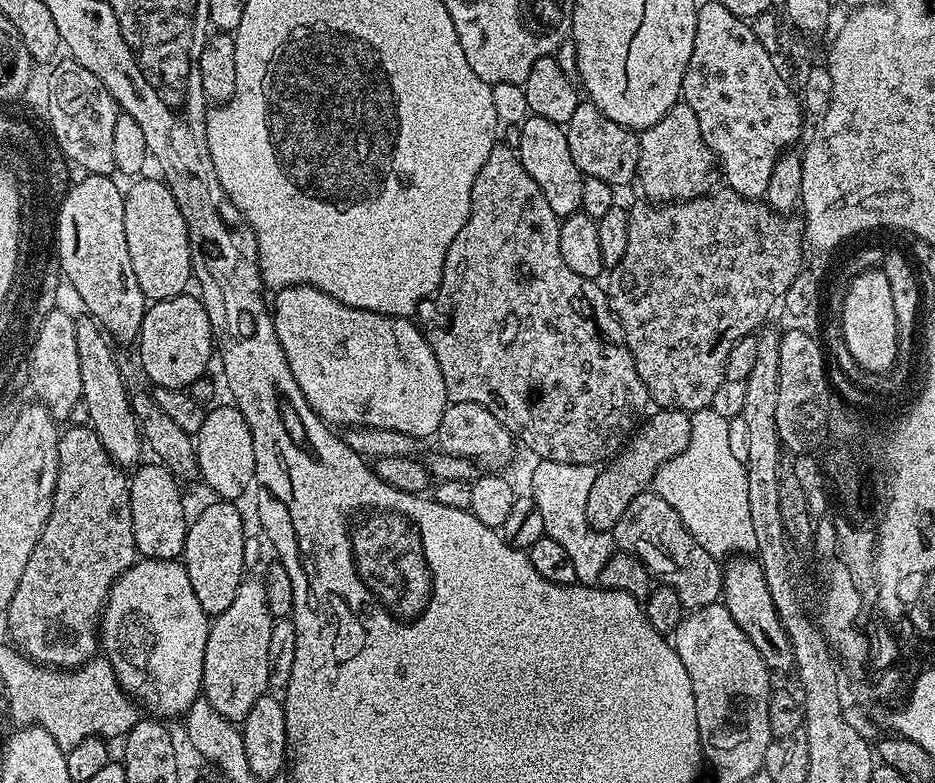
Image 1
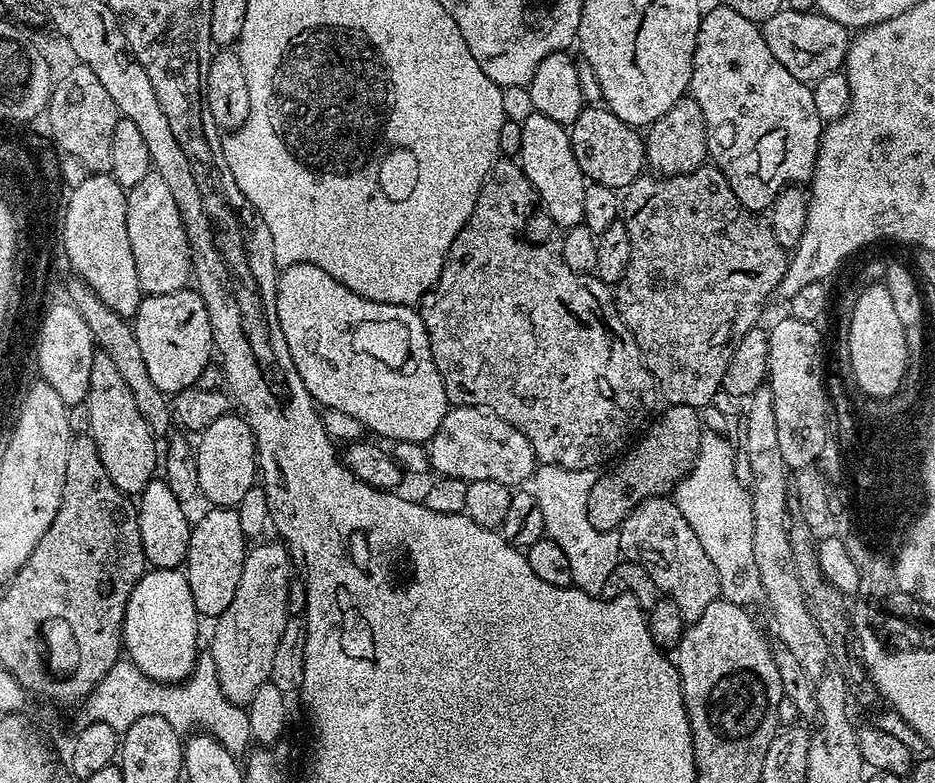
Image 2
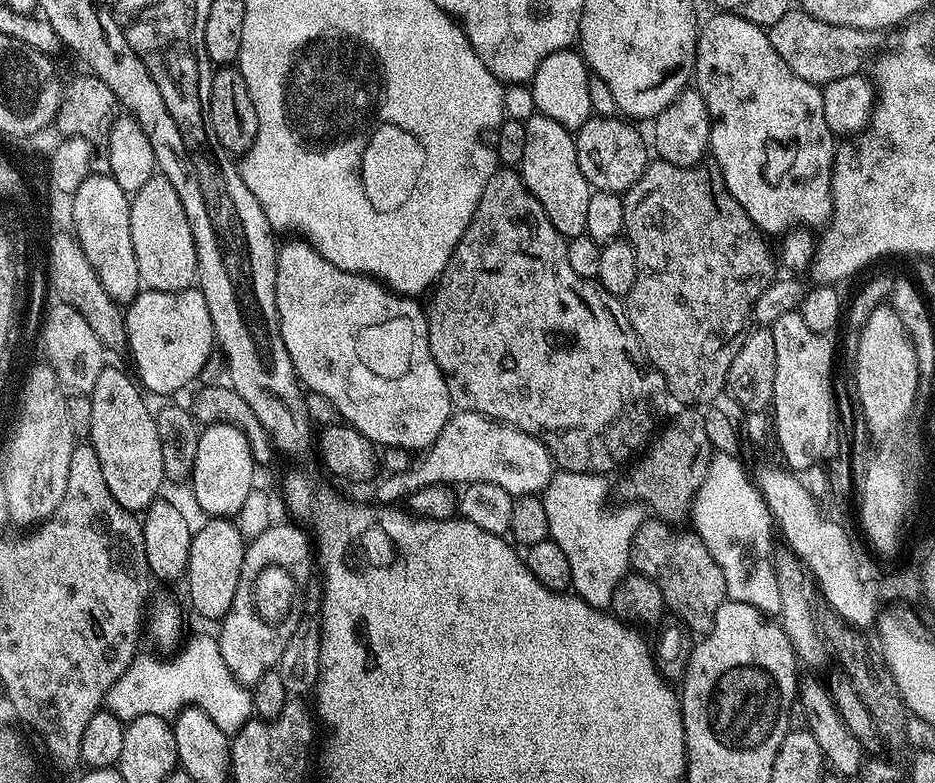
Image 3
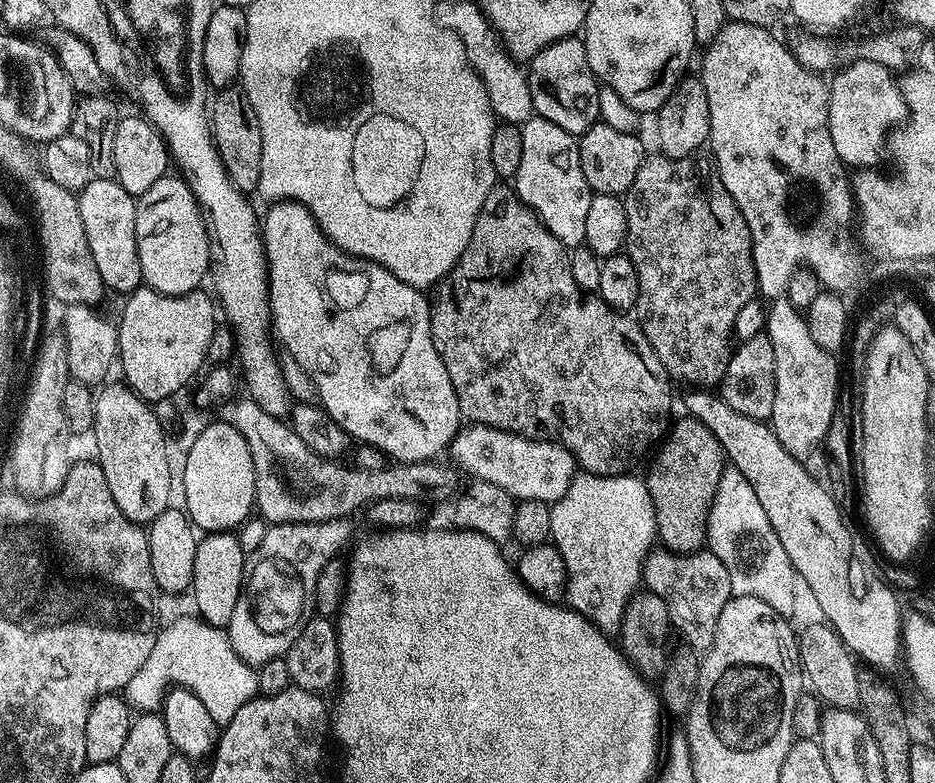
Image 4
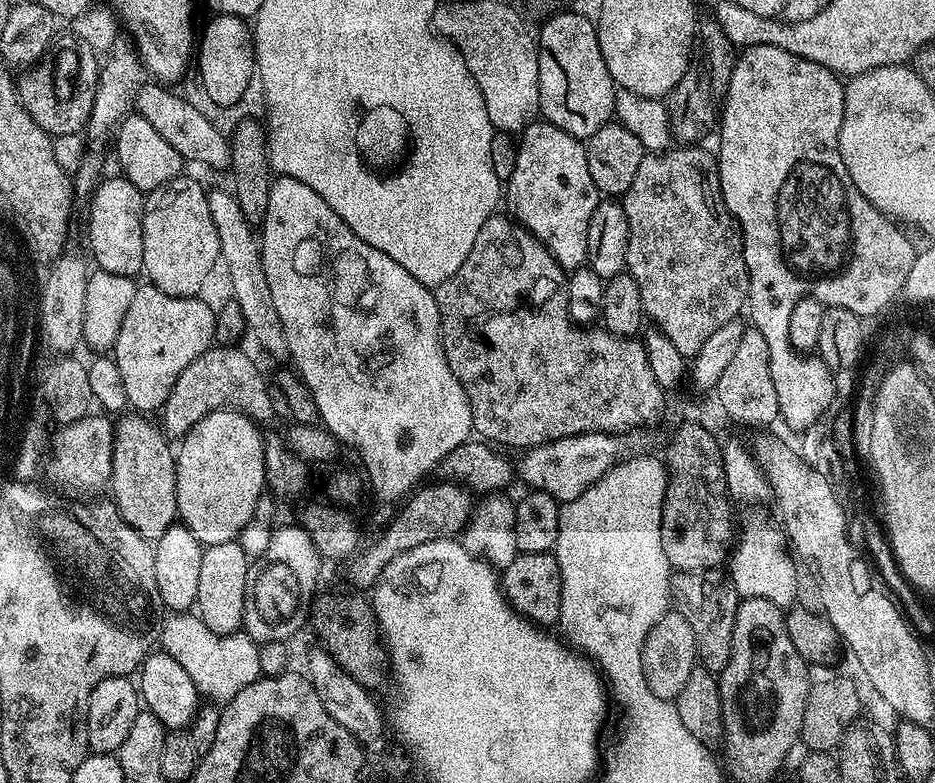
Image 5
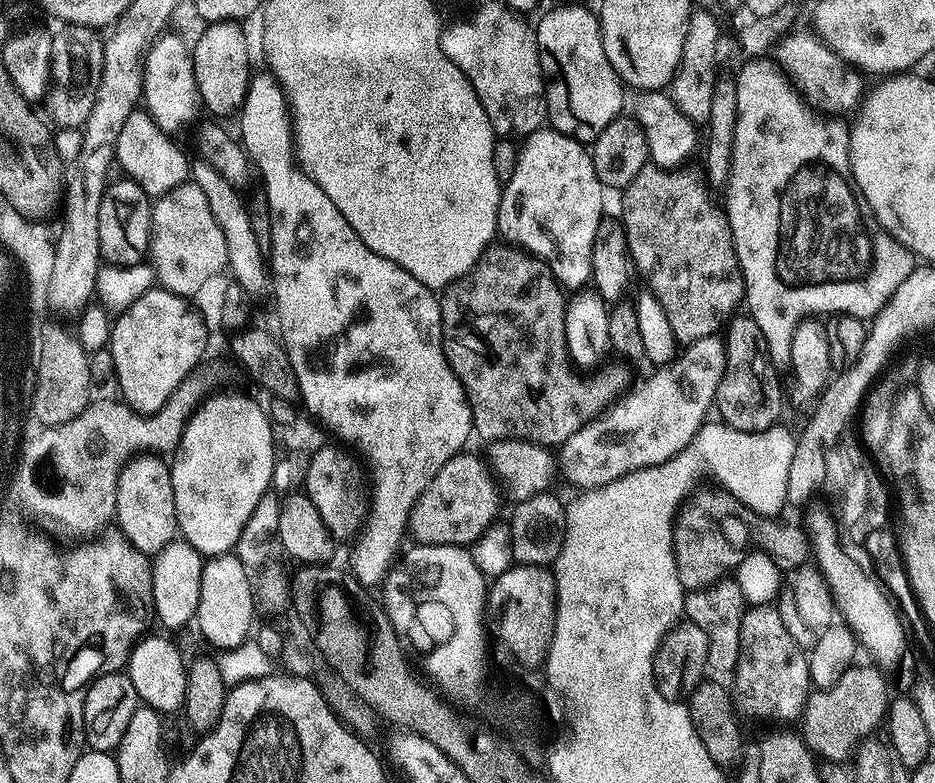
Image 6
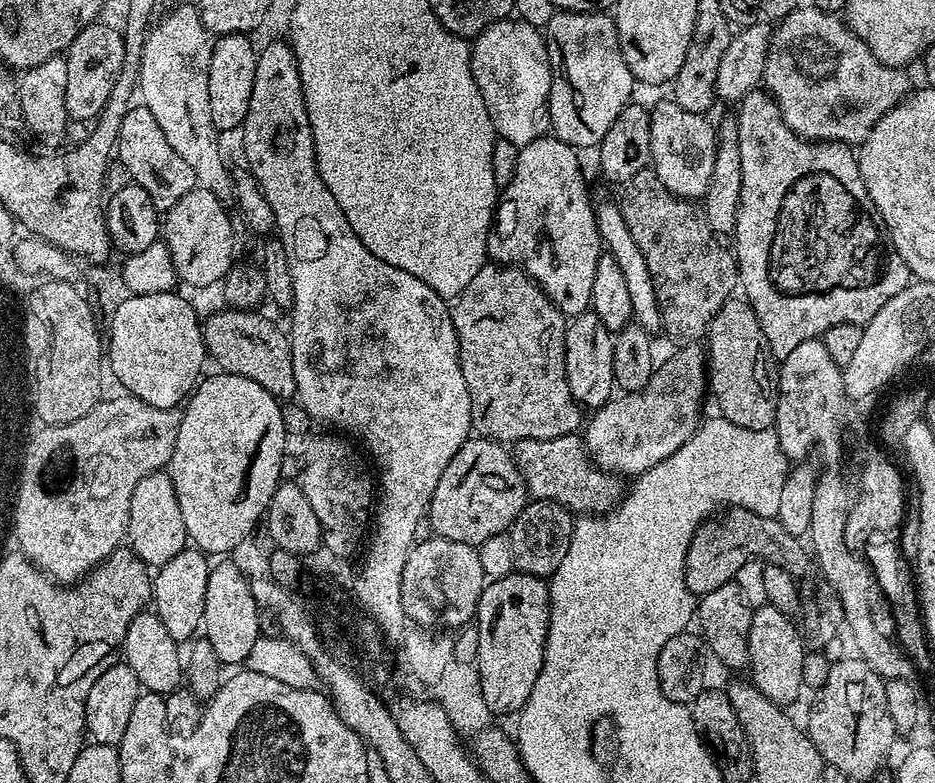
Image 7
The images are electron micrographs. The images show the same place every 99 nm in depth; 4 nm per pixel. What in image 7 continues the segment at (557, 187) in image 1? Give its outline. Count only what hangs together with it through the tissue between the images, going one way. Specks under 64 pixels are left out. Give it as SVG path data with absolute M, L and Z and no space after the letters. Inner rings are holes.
M554 134L544 135L521 147L518 170L514 170L510 186L502 190L488 237L489 257L498 264L523 268L565 318L589 311L594 290L594 270L598 270L598 258L602 255L594 199L588 193L588 184L584 181L584 172L576 156L579 156L577 149Z

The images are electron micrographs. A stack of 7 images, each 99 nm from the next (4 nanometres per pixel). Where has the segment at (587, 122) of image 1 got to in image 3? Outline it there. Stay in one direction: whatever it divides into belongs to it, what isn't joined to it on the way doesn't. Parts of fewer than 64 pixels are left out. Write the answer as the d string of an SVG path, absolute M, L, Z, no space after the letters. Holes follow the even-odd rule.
M593 115L591 120L587 120L575 133L576 153L578 154L578 166L582 170L582 174L593 189L602 192L618 192L625 193L629 188L634 186L634 182L638 182L638 178L642 178L642 174L648 169L650 163L650 148L644 145L644 140L631 128L629 121L616 116L597 116Z

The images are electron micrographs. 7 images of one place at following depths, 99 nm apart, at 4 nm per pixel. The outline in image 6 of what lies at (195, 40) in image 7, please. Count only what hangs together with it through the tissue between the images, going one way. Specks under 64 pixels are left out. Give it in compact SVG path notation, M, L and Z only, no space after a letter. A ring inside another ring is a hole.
M161 35L149 48L148 55L144 57L142 104L148 115L152 117L152 121L163 132L176 134L182 124L195 118L196 108L198 109L198 93L189 45L187 43L184 45L184 40L180 36L168 35ZM196 162L190 168L191 183L202 186L202 194L206 194L206 202L210 202L210 210L214 213L214 222L222 229L222 238L226 238L227 271L232 271L231 279L241 288L248 298L253 296L267 297L270 292L270 268L266 263L266 255L258 250L258 241L254 239L254 230L250 226L250 214L241 189L236 188L218 170L203 162Z

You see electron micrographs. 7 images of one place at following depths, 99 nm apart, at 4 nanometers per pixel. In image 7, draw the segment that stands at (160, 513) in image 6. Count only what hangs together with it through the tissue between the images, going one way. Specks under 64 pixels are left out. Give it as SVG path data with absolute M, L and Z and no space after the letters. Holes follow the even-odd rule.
M167 471L146 474L146 478L142 478L138 486L134 486L134 494L130 497L126 540L136 557L153 569L161 568L163 564L170 562L170 558L174 558L174 554L189 547L186 522L182 522L182 509L178 506L178 494L174 494L174 482Z

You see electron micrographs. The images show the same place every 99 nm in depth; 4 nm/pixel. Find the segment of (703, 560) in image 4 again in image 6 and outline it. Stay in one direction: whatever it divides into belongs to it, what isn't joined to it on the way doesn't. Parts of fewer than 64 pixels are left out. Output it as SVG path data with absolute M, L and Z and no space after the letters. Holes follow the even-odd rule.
M723 578L706 588L689 591L684 598L684 616L708 639L706 650L707 679L715 684L731 681L736 675L738 654L740 653L740 631L746 611L746 601L735 578Z

